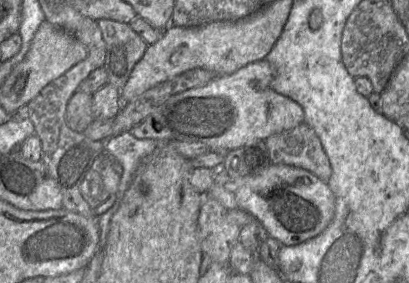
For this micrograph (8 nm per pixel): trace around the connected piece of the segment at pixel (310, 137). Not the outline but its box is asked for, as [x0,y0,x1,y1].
[264,122,332,182]

